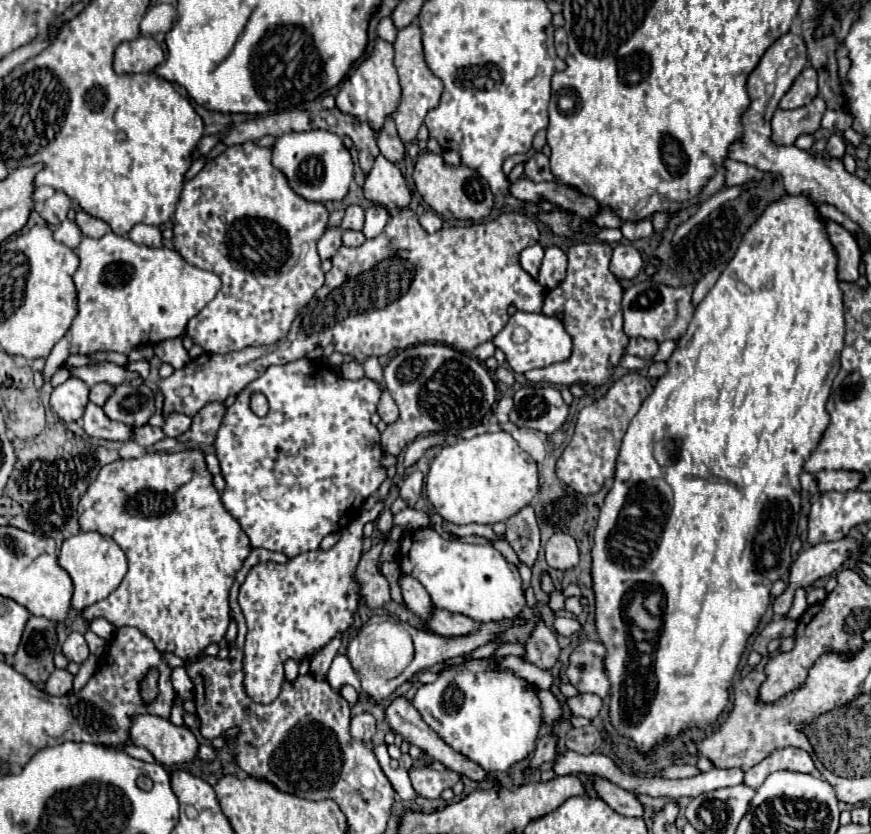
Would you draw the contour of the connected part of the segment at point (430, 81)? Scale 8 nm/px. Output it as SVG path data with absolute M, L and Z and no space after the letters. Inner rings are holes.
M413 21L409 27L405 27L397 33L393 47L395 47L395 67L397 67L399 83L401 83L401 103L399 103L397 111L393 113L393 121L397 125L401 141L407 143L417 137L417 131L419 131L427 111L439 105L439 99L443 93L443 83L439 77L435 77L431 73L431 69L425 63L423 43L421 43L421 27L417 21Z

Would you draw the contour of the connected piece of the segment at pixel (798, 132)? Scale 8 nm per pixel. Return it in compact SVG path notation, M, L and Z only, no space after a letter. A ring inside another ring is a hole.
M805 107L793 109L793 111L775 111L775 125L771 121L773 129L773 141L779 145L793 145L797 137L815 133L821 127L821 119L825 113L805 113Z

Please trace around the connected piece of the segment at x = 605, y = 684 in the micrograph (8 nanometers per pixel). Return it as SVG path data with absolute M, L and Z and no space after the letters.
M597 641L581 643L569 657L567 677L579 689L579 693L595 693L605 699L609 693L609 677L605 673L605 645Z

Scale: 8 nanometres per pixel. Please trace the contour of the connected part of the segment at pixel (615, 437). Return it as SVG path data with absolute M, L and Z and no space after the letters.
M635 371L627 373L617 383L613 383L611 389L601 399L583 407L575 425L575 435L557 461L557 477L581 495L599 493L603 483L615 477L615 463L625 429L629 427L629 421L637 415L637 409L649 397L651 391L653 391L651 381Z

